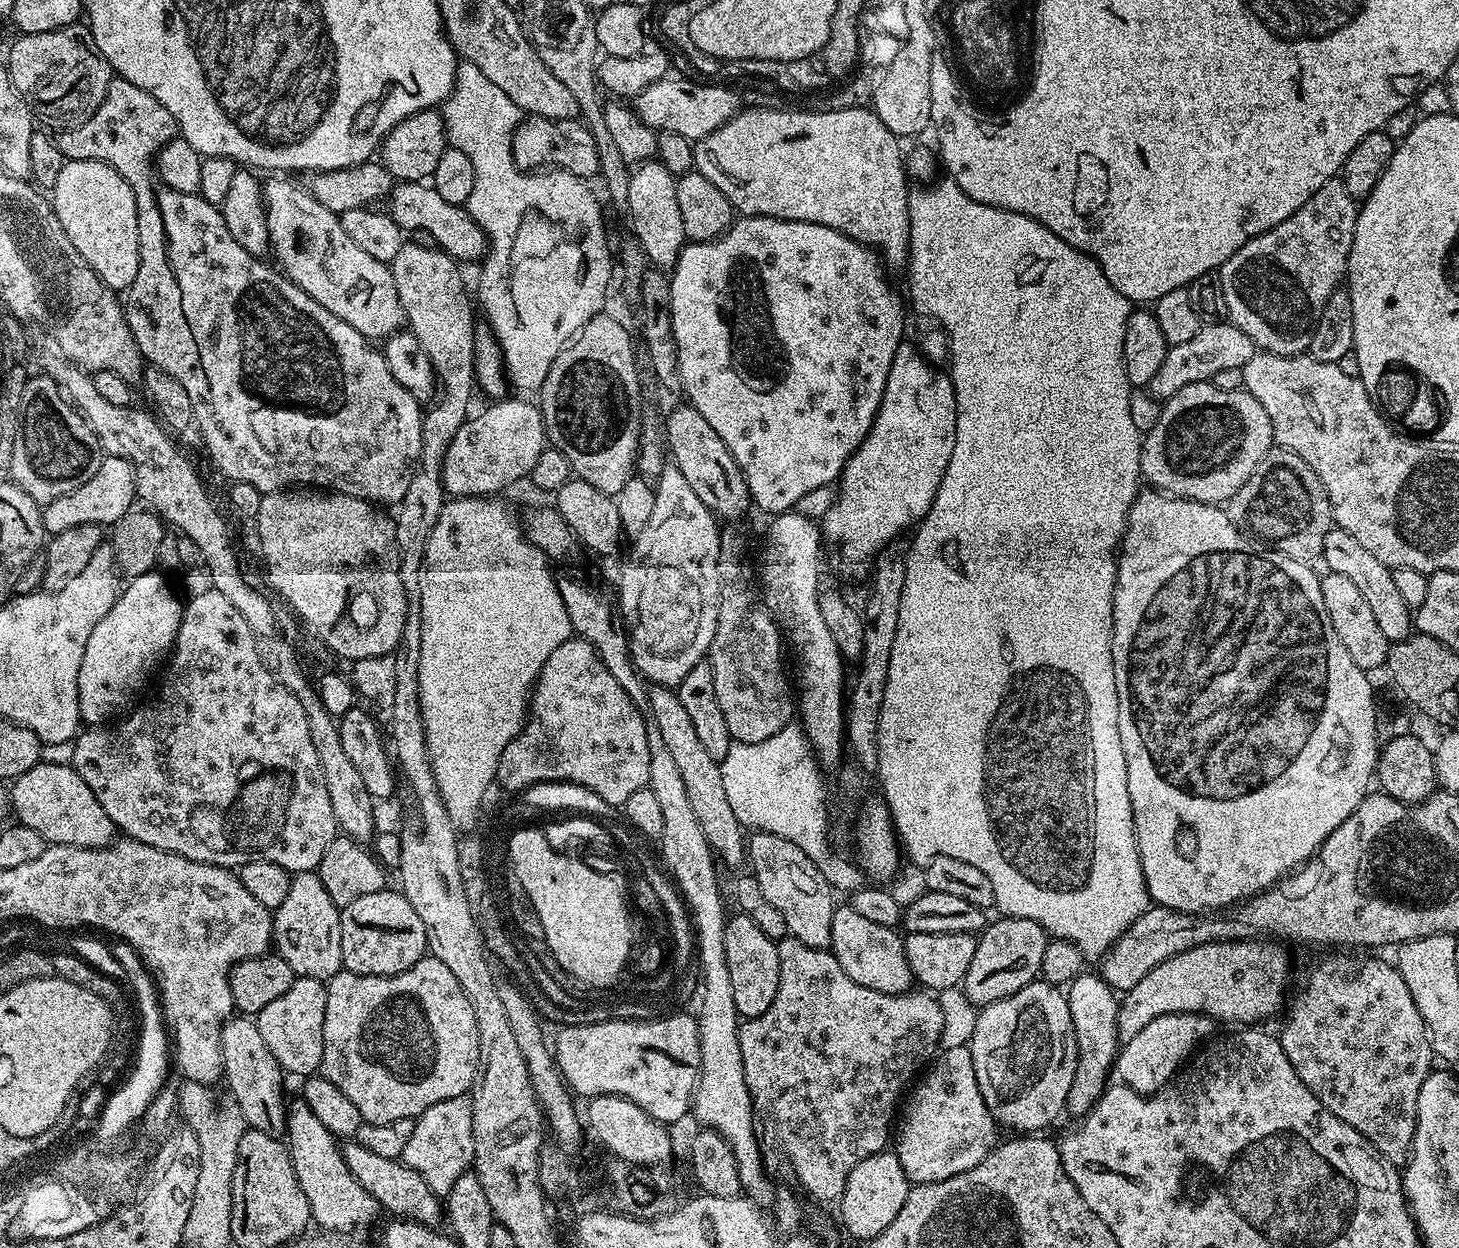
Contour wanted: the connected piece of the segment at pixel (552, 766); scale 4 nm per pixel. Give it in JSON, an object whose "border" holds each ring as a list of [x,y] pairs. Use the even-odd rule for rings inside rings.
{"border":[[[579,638],[562,642],[562,646],[558,646],[558,650],[554,650],[554,654],[550,654],[550,658],[544,664],[544,669],[540,672],[540,677],[536,680],[536,687],[533,688],[530,697],[530,711],[527,713],[524,727],[512,739],[510,746],[506,746],[506,750],[502,750],[502,758],[498,762],[495,782],[505,793],[516,792],[516,794],[523,793],[524,789],[533,788],[536,784],[567,782],[577,784],[594,794],[598,794],[598,798],[602,798],[602,802],[613,806],[622,806],[626,802],[626,798],[630,798],[630,794],[635,794],[636,791],[648,786],[648,779],[650,778],[650,746],[646,742],[645,719],[645,713],[637,708],[636,703],[626,694],[626,690],[622,690],[622,686],[618,686],[614,674],[610,674],[610,670],[606,670],[606,666],[602,666],[602,662],[590,642]]]}

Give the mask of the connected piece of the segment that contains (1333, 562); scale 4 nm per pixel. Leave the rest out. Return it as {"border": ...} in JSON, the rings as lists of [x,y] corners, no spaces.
{"border":[[[1333,526],[1326,534],[1324,543],[1324,557],[1326,562],[1330,562],[1330,570],[1343,574],[1345,578],[1350,578],[1354,586],[1358,586],[1358,591],[1362,593],[1362,598],[1366,598],[1378,626],[1382,629],[1382,634],[1386,634],[1389,642],[1404,640],[1413,635],[1414,632],[1414,612],[1406,606],[1406,602],[1400,597],[1399,591],[1394,586],[1392,569],[1387,568],[1366,546],[1361,546],[1356,539],[1350,538],[1346,530]]]}

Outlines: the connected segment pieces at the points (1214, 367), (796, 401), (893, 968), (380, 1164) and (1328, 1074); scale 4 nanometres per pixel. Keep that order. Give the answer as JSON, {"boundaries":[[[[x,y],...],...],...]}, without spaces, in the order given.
{"boundaries":[[[[1230,322],[1201,324],[1194,338],[1169,347],[1166,358],[1162,358],[1162,367],[1158,369],[1158,374],[1154,374],[1154,378],[1150,378],[1146,390],[1158,401],[1169,400],[1174,394],[1178,394],[1178,390],[1182,390],[1182,386],[1190,386],[1203,380],[1211,381],[1218,370],[1243,369],[1244,364],[1250,362],[1257,351],[1250,334],[1242,334],[1242,330],[1238,330],[1238,326]]],[[[744,216],[733,222],[728,231],[715,240],[685,243],[678,262],[670,270],[670,314],[683,395],[688,395],[687,403],[696,408],[698,414],[706,418],[706,422],[710,422],[710,430],[714,430],[730,454],[734,454],[734,462],[738,462],[748,483],[751,503],[755,507],[757,504],[767,514],[793,511],[798,498],[810,494],[810,490],[818,490],[818,486],[835,485],[839,481],[840,471],[854,450],[858,450],[878,414],[890,374],[890,362],[894,362],[894,354],[905,339],[905,301],[902,296],[900,301],[899,294],[892,289],[884,272],[885,265],[878,259],[877,253],[830,226],[779,220],[769,216]]],[[[840,906],[830,926],[830,938],[830,951],[836,956],[838,966],[842,966],[858,986],[870,986],[870,990],[878,990],[882,994],[902,994],[913,987],[910,962],[906,962],[904,936],[896,928],[877,926],[851,906]]],[[[348,1138],[343,1141],[342,1151],[346,1166],[350,1168],[350,1174],[362,1182],[362,1190],[370,1194],[380,1203],[385,1213],[402,1220],[413,1220],[415,1224],[436,1226],[442,1220],[442,1200],[435,1192],[431,1192],[426,1186],[426,1178],[418,1174],[410,1166],[406,1166],[400,1160],[390,1158],[378,1158],[378,1154],[366,1150],[355,1138]]],[[[1328,956],[1325,960],[1320,960],[1304,976],[1304,985],[1296,992],[1296,997],[1291,997],[1287,1005],[1286,1013],[1288,1017],[1284,1020],[1284,1029],[1278,1032],[1278,1039],[1286,1058],[1290,1058],[1290,1066],[1294,1066],[1294,1074],[1306,1082],[1306,1086],[1346,1126],[1354,1126],[1362,1138],[1370,1141],[1375,1148],[1397,1166],[1407,1164],[1408,1157],[1412,1154],[1412,1143],[1414,1142],[1414,1130],[1416,1129],[1416,1111],[1418,1110],[1418,1090],[1420,1084],[1426,1082],[1426,1078],[1434,1071],[1434,1053],[1432,1043],[1428,1037],[1426,1026],[1422,1022],[1422,1014],[1418,1014],[1418,1006],[1414,1006],[1414,998],[1402,978],[1399,967],[1395,963],[1387,964],[1384,960],[1360,960],[1356,961],[1352,956]]]]}

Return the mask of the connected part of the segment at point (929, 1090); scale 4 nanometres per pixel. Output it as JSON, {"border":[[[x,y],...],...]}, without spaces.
{"border":[[[968,1044],[941,1051],[923,1076],[911,1089],[908,1105],[907,1100],[903,1105],[894,1136],[896,1158],[902,1162],[902,1170],[913,1185],[954,1178],[954,1174],[978,1166],[978,1162],[982,1162],[998,1143],[998,1125],[982,1098],[982,1090],[978,1090],[972,1050]]]}

